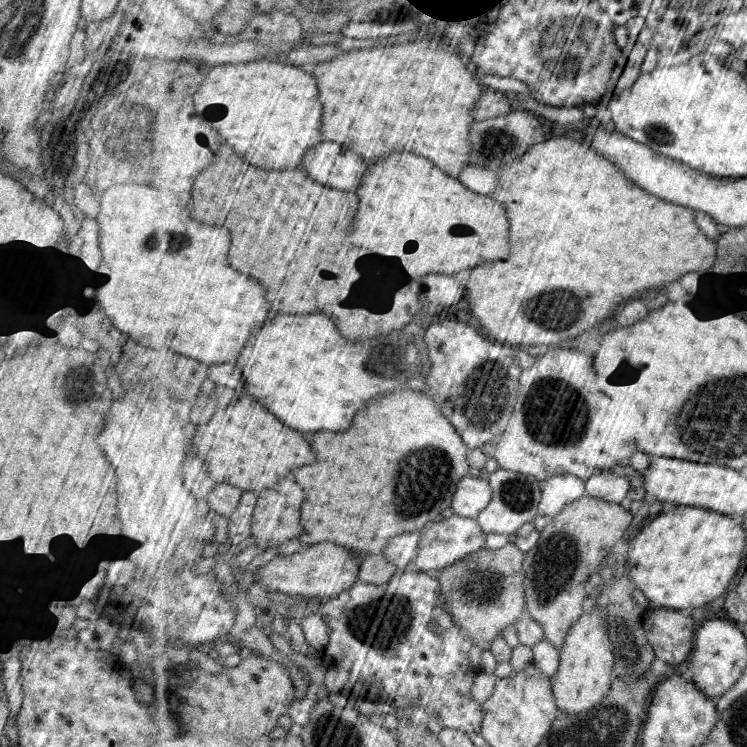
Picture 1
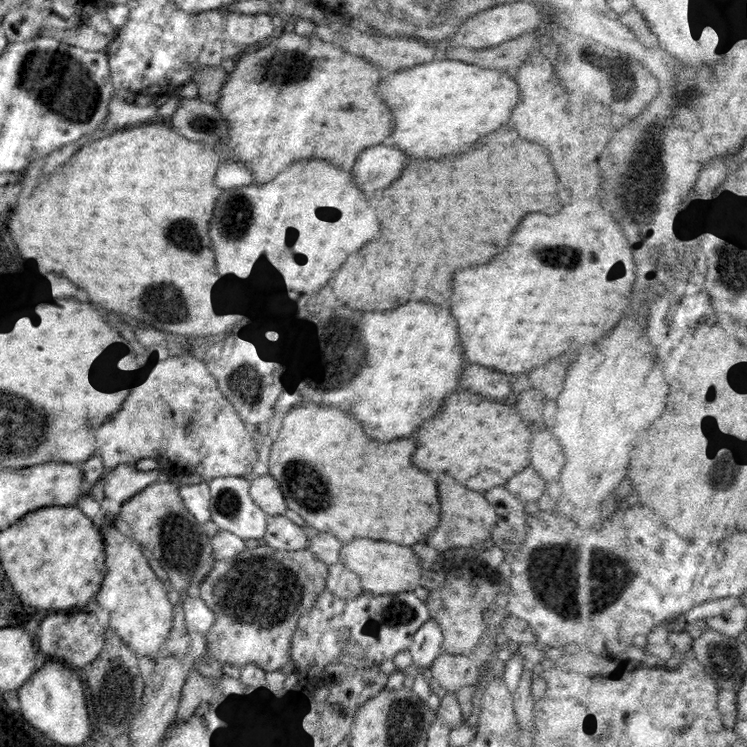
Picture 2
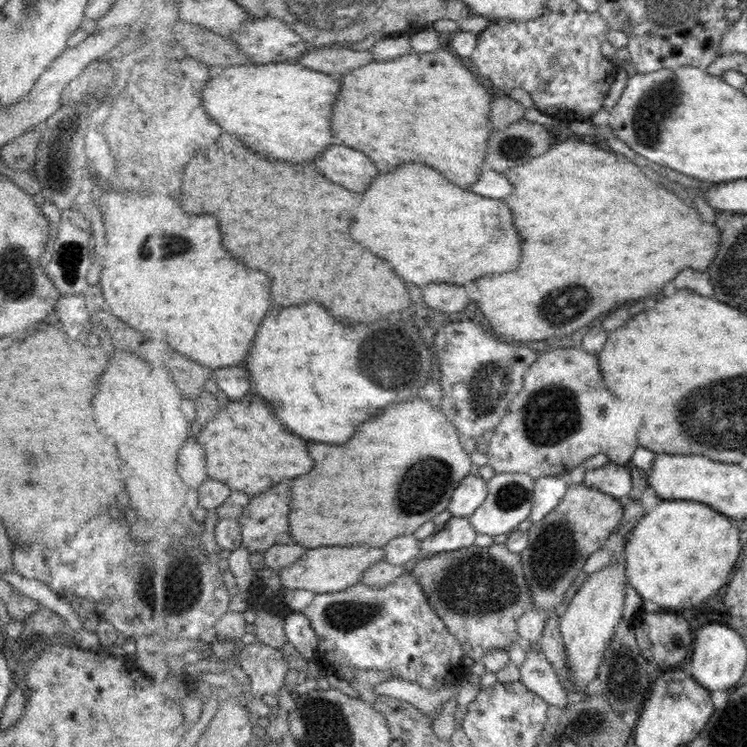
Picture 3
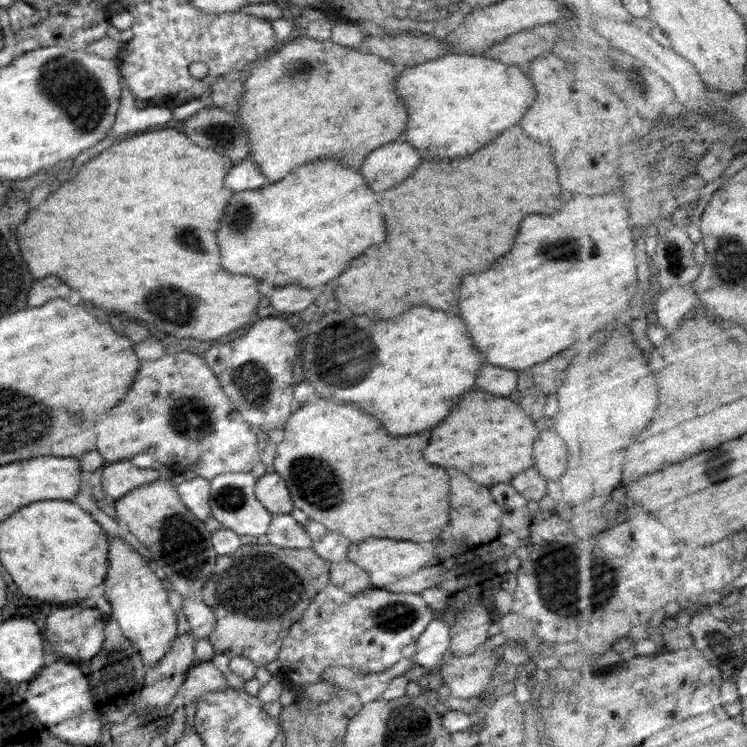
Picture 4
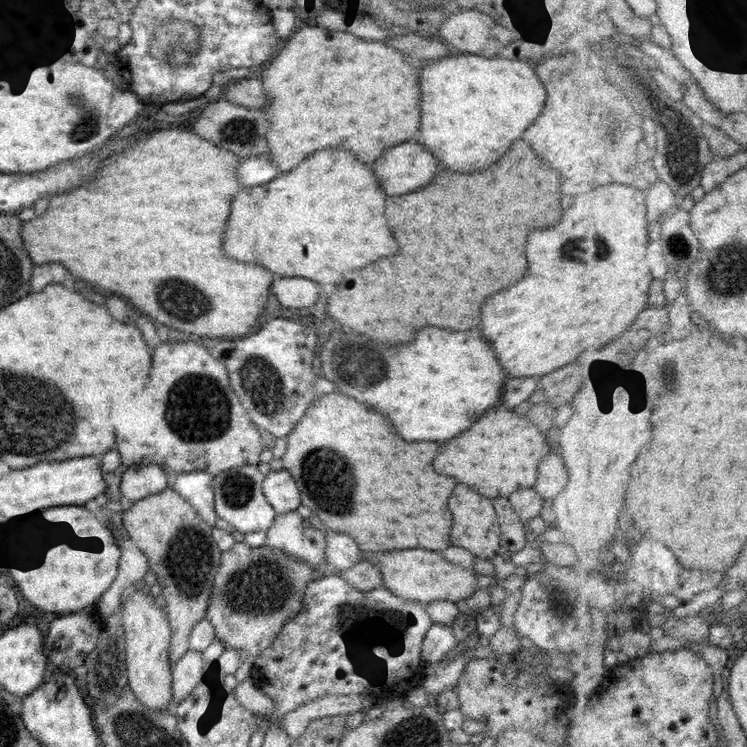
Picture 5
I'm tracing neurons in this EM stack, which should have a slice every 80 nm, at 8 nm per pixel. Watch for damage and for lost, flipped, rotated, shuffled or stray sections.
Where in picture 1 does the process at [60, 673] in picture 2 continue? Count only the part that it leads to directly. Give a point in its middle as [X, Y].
[680, 717]

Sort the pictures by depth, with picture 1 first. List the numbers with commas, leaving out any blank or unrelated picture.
1, 5, 3, 4, 2

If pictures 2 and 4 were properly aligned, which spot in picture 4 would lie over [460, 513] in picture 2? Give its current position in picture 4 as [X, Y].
[469, 507]

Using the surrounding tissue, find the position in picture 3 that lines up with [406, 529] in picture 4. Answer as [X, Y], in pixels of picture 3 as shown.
[331, 535]

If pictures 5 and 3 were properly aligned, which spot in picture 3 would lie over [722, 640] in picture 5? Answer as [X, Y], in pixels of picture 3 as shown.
[16, 632]

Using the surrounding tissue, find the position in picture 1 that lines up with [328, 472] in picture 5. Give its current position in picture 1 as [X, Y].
[425, 474]

